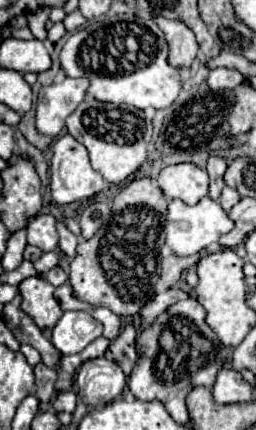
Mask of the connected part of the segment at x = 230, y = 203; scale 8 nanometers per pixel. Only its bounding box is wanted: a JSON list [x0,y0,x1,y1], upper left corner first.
[220,187,240,211]

